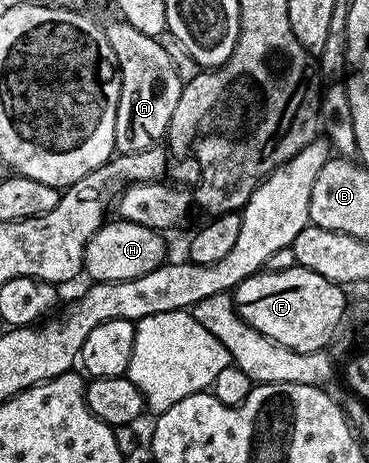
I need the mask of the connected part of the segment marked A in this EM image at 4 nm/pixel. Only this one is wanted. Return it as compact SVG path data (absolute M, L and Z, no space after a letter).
M123 18L115 19L103 25L120 68L120 101L114 142L117 153L141 152L157 147L167 137L168 123L174 118L182 81L178 78L178 70L174 70L174 62L170 62L170 54L162 50L157 37L142 34L142 30L130 26Z

